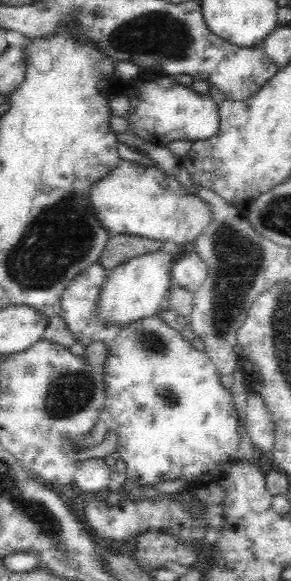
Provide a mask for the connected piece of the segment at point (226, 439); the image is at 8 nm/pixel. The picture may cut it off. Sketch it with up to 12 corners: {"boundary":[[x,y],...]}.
{"boundary":[[108,270],[59,315],[108,350],[105,408],[129,481],[219,482],[240,442],[232,390],[160,318],[103,323]]}

